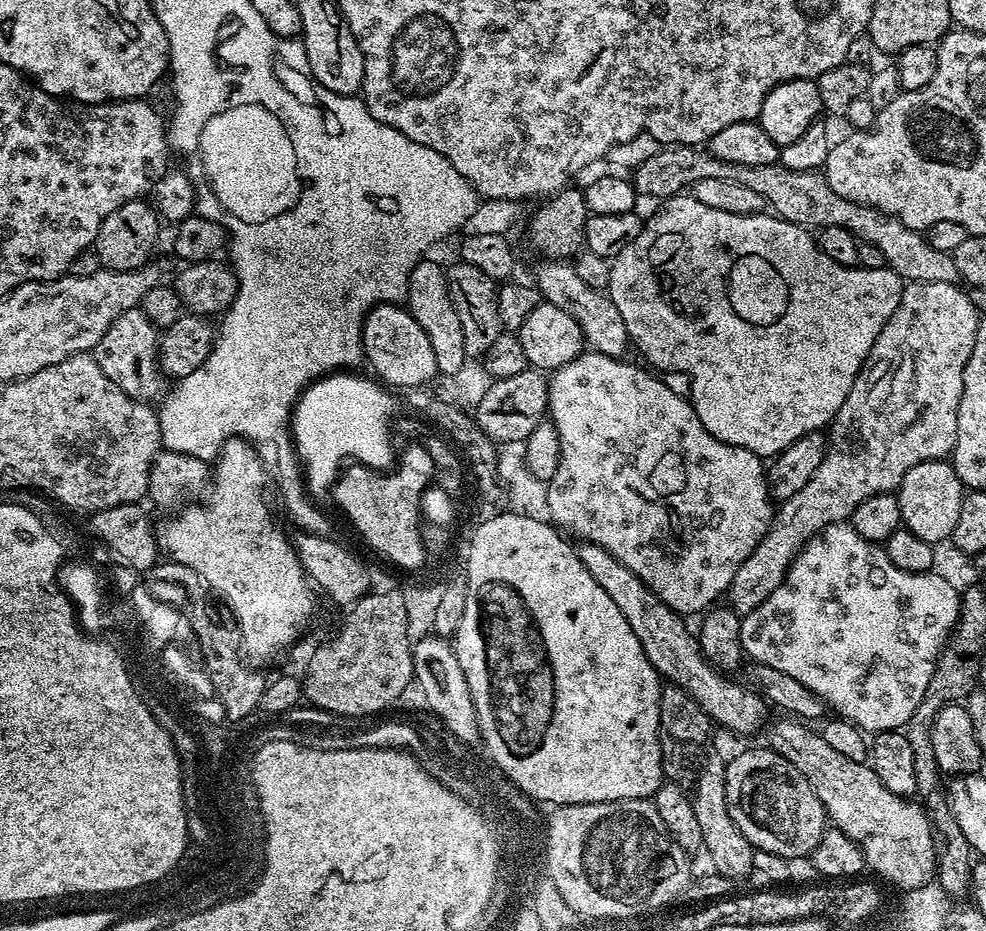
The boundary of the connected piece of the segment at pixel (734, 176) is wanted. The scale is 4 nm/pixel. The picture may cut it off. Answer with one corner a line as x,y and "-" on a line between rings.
682,144
664,146
658,154
631,173
630,179
636,185
641,197
653,196
657,202
663,202
673,196
679,196
692,185
703,182
706,178
726,178
726,182
739,182
750,190
762,194
765,205
774,207
775,215
781,220
789,220
809,230
819,230
826,226
842,226
842,230
850,230
861,244
873,244
882,250
888,267
905,282
925,284
926,282
946,282
959,285
958,266
954,266
952,253
934,250
930,246
924,232
915,232
901,220
879,212
858,202
850,202
850,198
842,198
830,186
823,171
786,170
779,162
766,166
742,166
734,162
722,162
718,157
700,146

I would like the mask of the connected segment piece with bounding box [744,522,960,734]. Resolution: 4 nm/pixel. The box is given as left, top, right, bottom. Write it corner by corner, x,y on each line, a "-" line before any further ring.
841,522
826,526
804,545
784,574
784,600
780,600
780,604
788,604
788,608
800,608
800,612
804,612
804,628
748,628
748,645
744,648
744,656
749,661
774,666
774,670
783,670
785,674
798,678
798,682
818,694
831,711
833,708
837,717
849,720
865,733
895,732
903,729
914,710
918,710
918,702
922,702
926,686
930,686
930,678
934,674
940,651
952,635
956,620
960,617
960,592
946,577
939,576
938,572
933,570
910,574
906,570
898,570
898,566
894,566
894,562
890,562
890,558
884,553
883,547
871,544
866,538
859,536
851,523

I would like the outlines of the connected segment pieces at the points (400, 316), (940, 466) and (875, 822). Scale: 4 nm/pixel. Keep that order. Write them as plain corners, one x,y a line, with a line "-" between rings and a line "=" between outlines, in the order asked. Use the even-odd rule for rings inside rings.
377,304
368,311
368,317
364,320
364,360
369,364
385,385
393,384
403,390
420,390
425,387
427,380
437,379
436,363
434,362
434,350
430,350
430,338
426,338
426,330
414,322
414,318
408,312
407,307
395,304
=
947,459
927,460
914,466
914,470
902,478
898,489
903,527
918,534
922,542
930,542
933,546
940,546
943,540
944,543
951,541
954,526
958,526
958,514
962,510
965,495
966,489
=
796,718
783,719
773,722
766,740
767,747
786,758
786,762
793,764
802,778
810,782
814,794
818,794
822,802
827,819
860,846
865,865
869,869
873,868
882,879
889,880
899,890
914,889
929,883
938,872
938,840
934,835
934,825
929,813
915,799
886,790
876,771
867,763
859,764
854,762
854,758
838,754
838,750
833,750
830,742
826,742
823,734
812,729
815,727

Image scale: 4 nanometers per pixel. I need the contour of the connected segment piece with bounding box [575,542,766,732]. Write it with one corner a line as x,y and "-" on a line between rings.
580,542
575,545
576,556
590,570
590,578
610,594
614,606
622,610
622,618
630,622
630,630
638,638
638,642
644,647
646,658
654,666
657,676
663,678
669,685
686,690
698,706
704,708
704,713
708,715
717,725
729,728
732,732
756,732
760,728
760,723
764,720
764,708
766,701
759,692
751,687
743,688
740,684
735,684
735,679
721,674
704,659
700,649
699,639
690,629
684,625
685,617
676,612
654,590
650,590
614,554
610,554
602,546

